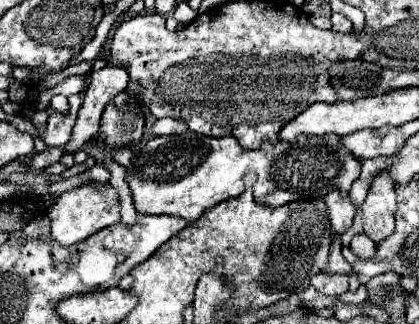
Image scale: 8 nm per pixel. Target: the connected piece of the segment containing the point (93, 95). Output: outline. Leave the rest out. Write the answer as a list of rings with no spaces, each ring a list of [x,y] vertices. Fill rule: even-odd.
[[[106,66],[98,72],[90,74],[90,86],[88,94],[84,98],[84,104],[78,112],[76,126],[72,130],[70,142],[64,146],[64,152],[76,152],[82,148],[84,142],[92,140],[100,128],[100,116],[106,108],[106,104],[120,92],[124,92],[128,86],[128,74],[126,70],[118,66]]]

